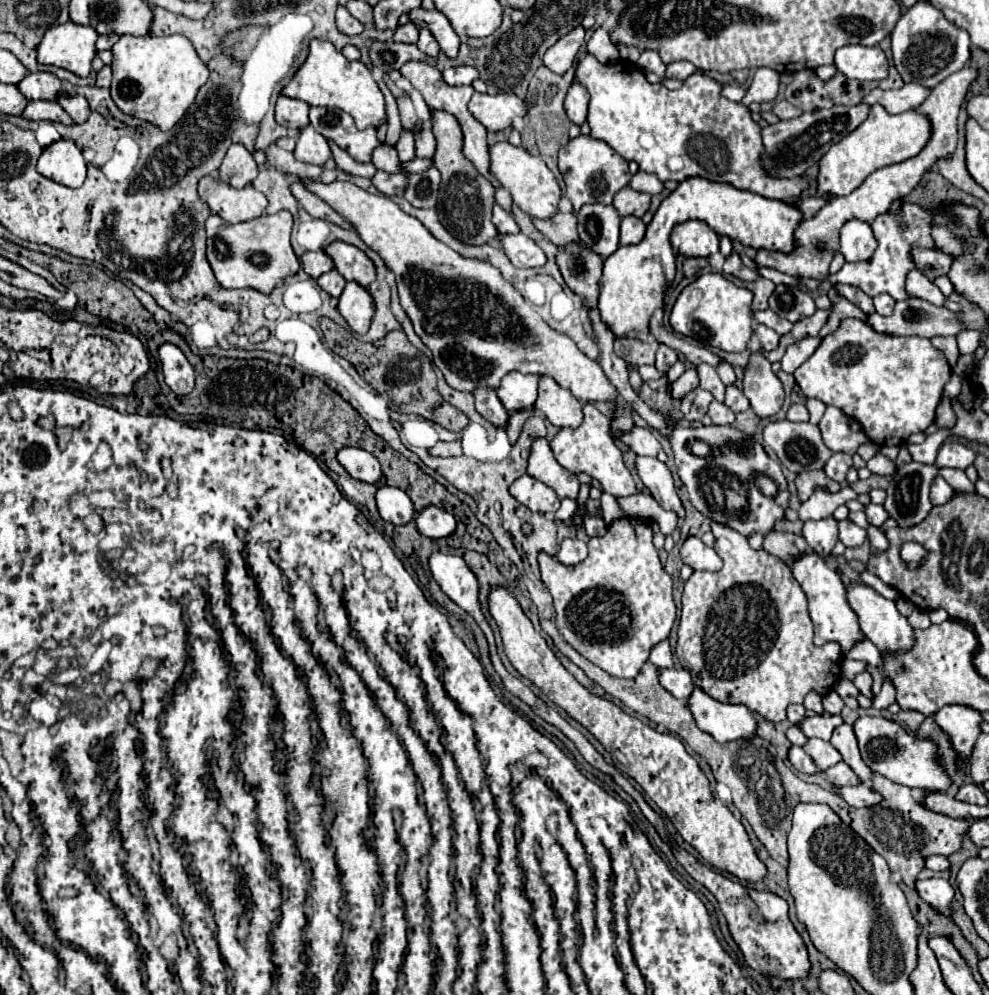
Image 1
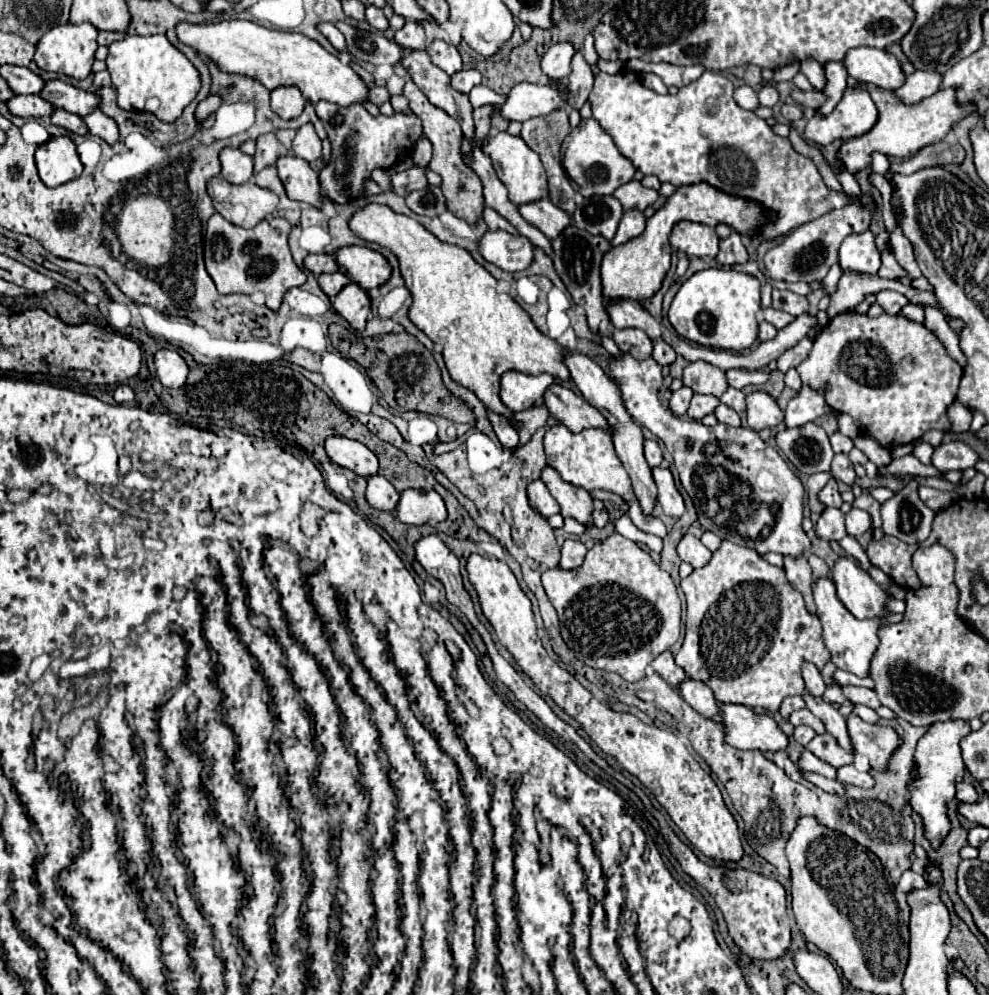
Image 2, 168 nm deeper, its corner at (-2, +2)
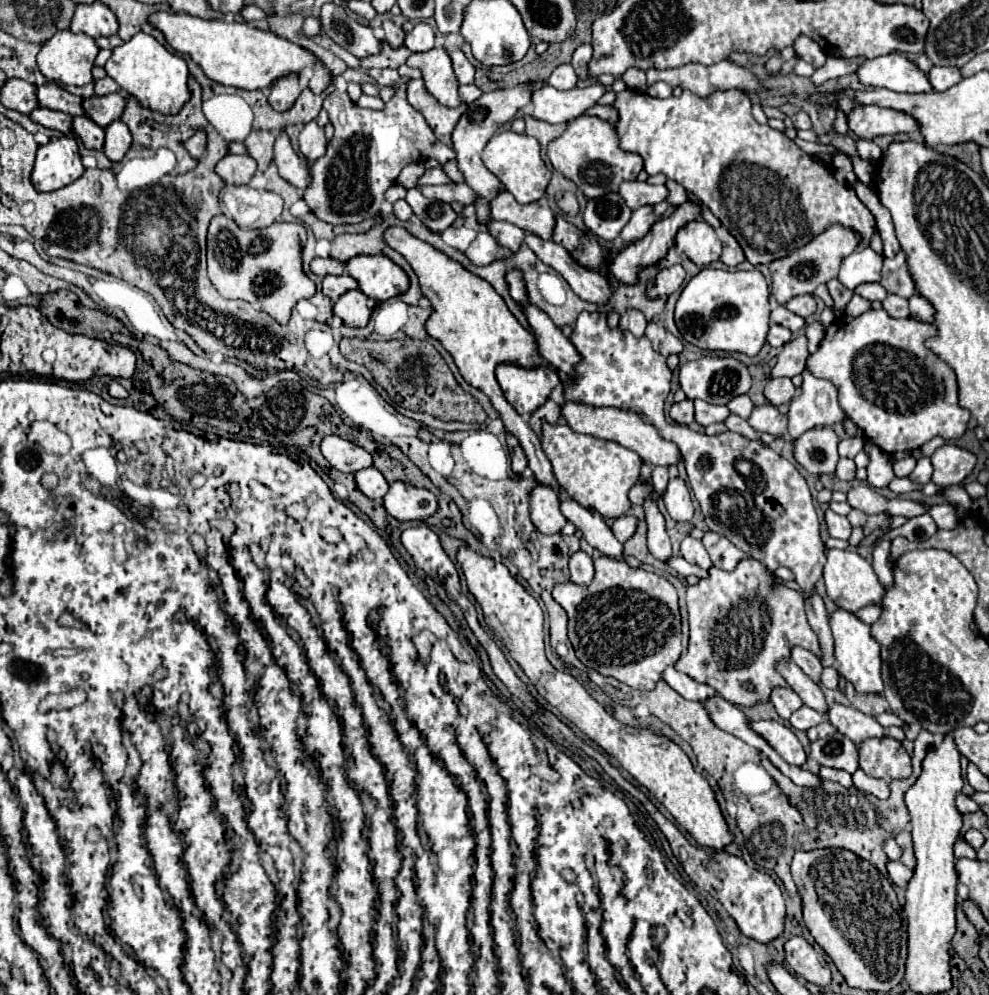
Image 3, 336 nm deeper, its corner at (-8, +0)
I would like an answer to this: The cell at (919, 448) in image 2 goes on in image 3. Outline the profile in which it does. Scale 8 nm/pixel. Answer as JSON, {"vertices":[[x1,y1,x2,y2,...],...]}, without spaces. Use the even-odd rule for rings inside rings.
{"vertices":[[923,457,923,459,917,461,917,467,915,467,913,473,909,475,909,479,911,479,913,483,921,483,921,485,925,485,925,483,931,481,931,473,933,473,931,461,929,461,927,457]]}

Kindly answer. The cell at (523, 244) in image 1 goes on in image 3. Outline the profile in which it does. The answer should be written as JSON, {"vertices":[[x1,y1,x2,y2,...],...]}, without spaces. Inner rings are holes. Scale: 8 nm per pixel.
{"vertices":[[481,229,473,239,473,243,463,253,469,257,473,265,489,265,491,261,505,259,511,255,497,243,497,239,487,229]]}

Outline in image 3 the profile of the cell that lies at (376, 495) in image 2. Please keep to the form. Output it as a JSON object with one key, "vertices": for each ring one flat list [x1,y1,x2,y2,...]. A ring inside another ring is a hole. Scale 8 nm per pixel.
{"vertices":[[367,467,367,469,357,471,355,483,357,483,357,489,371,499,383,499,383,495,389,489,389,483,385,481,385,477,375,467]]}

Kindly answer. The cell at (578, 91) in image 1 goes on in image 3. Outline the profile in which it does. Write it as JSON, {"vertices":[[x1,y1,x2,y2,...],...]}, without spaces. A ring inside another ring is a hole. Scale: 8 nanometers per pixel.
{"vertices":[[579,45,579,47,575,49,575,53,573,53,571,65,573,65,575,73,577,73,581,79,587,77,587,63,589,63,591,55,593,55,593,47,591,47,591,45]]}

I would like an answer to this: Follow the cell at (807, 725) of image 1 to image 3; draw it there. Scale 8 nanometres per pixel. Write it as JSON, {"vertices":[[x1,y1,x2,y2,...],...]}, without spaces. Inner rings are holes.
{"vertices":[[803,705,801,709,797,709,797,711,791,715,789,721,791,721,793,729,803,729,803,731,807,731,807,729,819,725,823,719,825,719,825,715,821,715,821,713,817,713,815,709]]}

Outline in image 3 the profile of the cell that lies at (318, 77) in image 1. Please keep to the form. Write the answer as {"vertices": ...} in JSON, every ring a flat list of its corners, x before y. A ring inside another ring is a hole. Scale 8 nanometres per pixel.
{"vertices":[[157,11,147,21,151,21,151,27,163,33,165,41,175,51,189,55,211,81,221,85,231,85,239,89,267,89,275,79,289,73,299,73,303,67,313,67,315,71,313,79,309,81,309,89,313,89,313,93,321,93,331,81,331,73,327,73,327,69,315,59,311,51,283,37,277,37,275,33,247,27,245,23,227,23,217,19,207,21,189,13,167,11]]}

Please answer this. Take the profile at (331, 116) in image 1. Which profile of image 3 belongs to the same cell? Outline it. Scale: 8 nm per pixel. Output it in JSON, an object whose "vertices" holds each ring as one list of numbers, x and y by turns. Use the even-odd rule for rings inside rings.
{"vertices":[[399,77,395,95,381,111,361,109,349,101,347,91,333,91,325,97,323,109,335,127,333,139,327,143,327,153,317,159,309,173,311,181,303,191,303,199,315,217,331,225,351,225,373,219,381,213,385,191,395,185,401,169,413,161,437,159,439,165,455,159,455,151,443,145,423,119,407,101,409,77]]}

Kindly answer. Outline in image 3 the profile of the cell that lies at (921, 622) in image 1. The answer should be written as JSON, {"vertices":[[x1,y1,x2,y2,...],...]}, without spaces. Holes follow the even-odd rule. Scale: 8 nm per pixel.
{"vertices":[[837,609,831,615,831,631,835,639,835,659,839,663,839,673,853,683,857,693,873,695,883,693,883,681,881,681,881,657,879,657,879,643,871,637,869,625,859,621,853,613]]}

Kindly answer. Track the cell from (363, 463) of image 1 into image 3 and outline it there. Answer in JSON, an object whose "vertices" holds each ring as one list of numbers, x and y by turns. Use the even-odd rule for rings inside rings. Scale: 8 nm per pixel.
{"vertices":[[327,435,321,441,321,453,335,469,343,473,357,473,359,469,373,465,373,459,365,449,337,435]]}

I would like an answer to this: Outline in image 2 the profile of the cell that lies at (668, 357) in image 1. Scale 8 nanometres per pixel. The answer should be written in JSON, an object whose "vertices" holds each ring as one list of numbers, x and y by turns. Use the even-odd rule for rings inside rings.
{"vertices":[[655,339,653,341,653,359,659,363,659,365,671,365,675,361,675,351,669,343,665,343,663,339]]}

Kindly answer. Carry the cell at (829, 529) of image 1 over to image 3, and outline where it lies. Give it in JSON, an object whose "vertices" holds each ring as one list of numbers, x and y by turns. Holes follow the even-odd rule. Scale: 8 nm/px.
{"vertices":[[831,509,825,511,825,521,827,521,827,529,829,535,835,539,849,539,851,535,851,523,847,521,847,517,841,517,837,513,833,513]]}

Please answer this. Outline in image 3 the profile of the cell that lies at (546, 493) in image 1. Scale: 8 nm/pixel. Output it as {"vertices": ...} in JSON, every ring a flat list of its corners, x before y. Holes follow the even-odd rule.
{"vertices":[[543,485,533,487,533,491,529,495,529,511,531,511,533,525,543,535,559,533,567,523,567,519,561,515,557,493]]}

